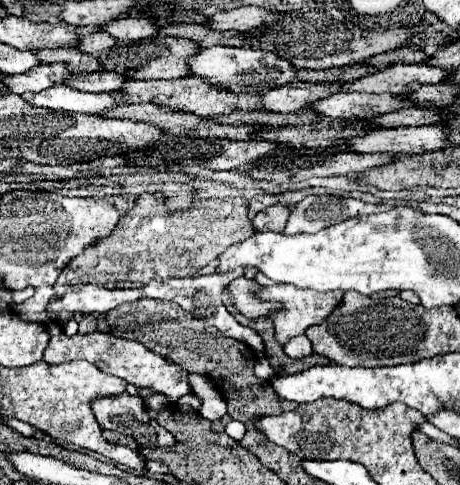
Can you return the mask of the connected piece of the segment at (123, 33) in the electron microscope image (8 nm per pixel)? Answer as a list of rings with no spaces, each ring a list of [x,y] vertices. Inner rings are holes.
[[[120,18],[120,20],[114,20],[112,24],[102,26],[102,30],[116,36],[118,40],[152,38],[160,32],[156,24],[152,24],[150,20],[144,20],[144,18]]]

